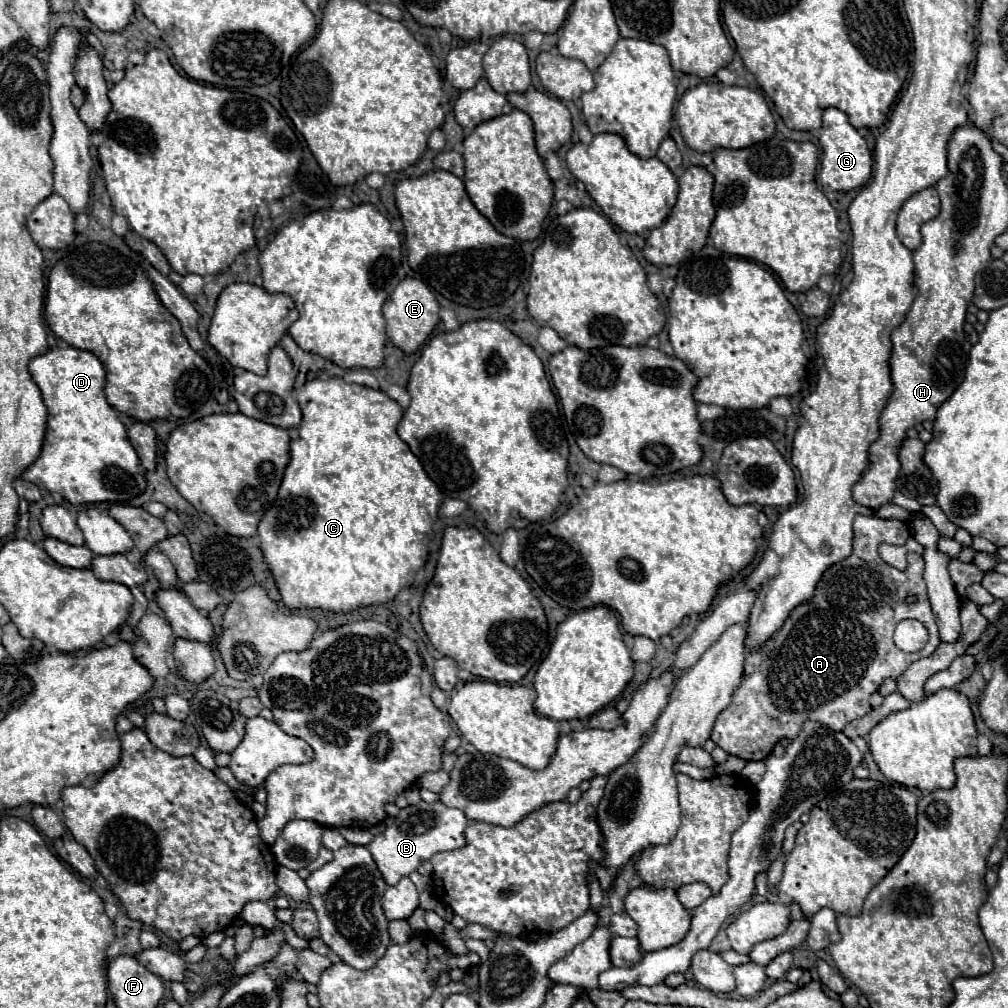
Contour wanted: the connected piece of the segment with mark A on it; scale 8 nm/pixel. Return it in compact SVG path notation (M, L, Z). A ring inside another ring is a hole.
M856 515L852 555L832 565L822 575L816 587L816 595L810 601L798 605L786 619L784 627L758 651L758 665L754 667L754 673L752 655L746 657L746 671L742 675L742 683L732 693L732 703L718 715L714 723L710 739L718 747L722 747L728 755L736 755L744 761L764 761L780 739L794 739L806 719L814 719L834 731L842 731L850 721L864 717L872 709L870 695L878 691L884 679L900 677L912 661L928 657L936 650L941 640L922 577L924 559L918 553L908 553L908 567L906 571L899 571L884 563L878 555L880 543L906 545L910 535L910 523L906 521L880 519L874 515ZM908 595L914 595L916 601L906 603ZM902 619L918 619L924 623L929 634L926 653L924 649L918 653L904 653L894 645L892 633Z

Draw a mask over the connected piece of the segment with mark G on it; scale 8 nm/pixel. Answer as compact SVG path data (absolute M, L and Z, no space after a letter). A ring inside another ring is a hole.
M828 107L822 115L822 163L818 183L822 191L852 191L864 187L872 177L872 153L866 145L866 139L850 125L848 115L836 107Z

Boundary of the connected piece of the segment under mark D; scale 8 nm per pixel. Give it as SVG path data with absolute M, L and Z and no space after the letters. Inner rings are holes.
M52 347L48 353L38 355L30 361L30 375L42 391L50 417L48 417L48 429L46 429L42 453L22 477L50 493L52 491L60 493L66 501L74 505L104 503L104 501L126 503L142 495L146 489L144 469L140 465L140 459L136 459L136 451L132 443L128 441L126 427L118 419L116 409L110 407L106 401L106 395L104 395L106 371L104 371L104 365L98 361L98 357L92 355L90 351L82 351L74 347L66 347L66 349Z

